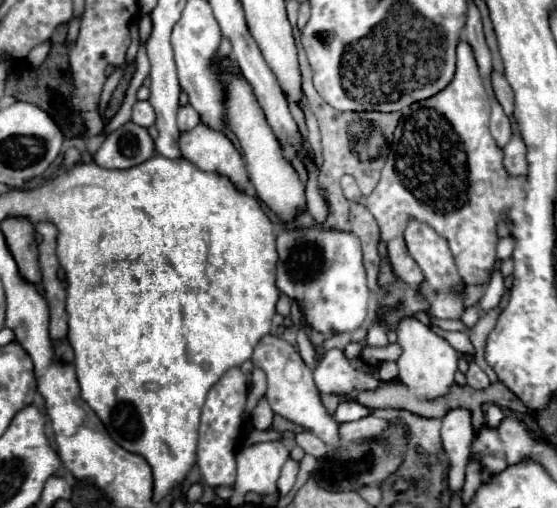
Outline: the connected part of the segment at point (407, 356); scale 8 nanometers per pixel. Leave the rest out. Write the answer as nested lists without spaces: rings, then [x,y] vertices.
[[[405,318],[399,322],[397,326],[397,342],[403,348],[403,354],[397,360],[399,366],[399,380],[411,390],[411,394],[419,400],[435,400],[435,398],[443,398],[451,392],[453,384],[455,384],[455,372],[457,362],[459,362],[459,352],[455,352],[451,348],[451,344],[447,340],[443,340],[441,336],[437,336],[435,332],[431,332],[429,326],[421,324],[415,318]]]

